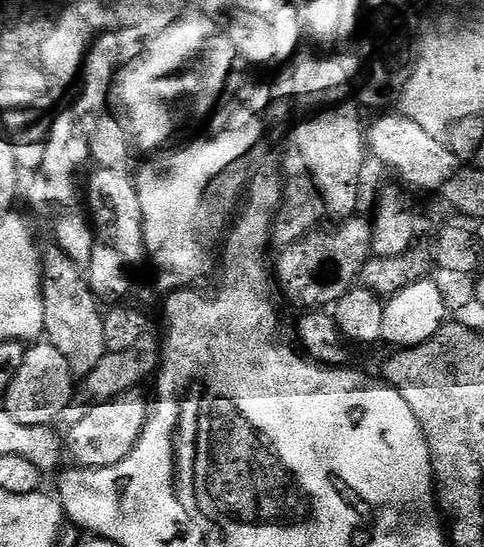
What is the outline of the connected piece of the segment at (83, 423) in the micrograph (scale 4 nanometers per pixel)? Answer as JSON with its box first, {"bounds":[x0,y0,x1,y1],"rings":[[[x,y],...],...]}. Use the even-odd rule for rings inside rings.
{"bounds":[67,388,151,466],"rings":[[[130,388],[125,394],[98,406],[90,405],[89,411],[74,424],[67,434],[67,454],[78,466],[110,466],[119,464],[135,448],[143,432],[151,409],[150,399],[145,399],[144,389]]]}

